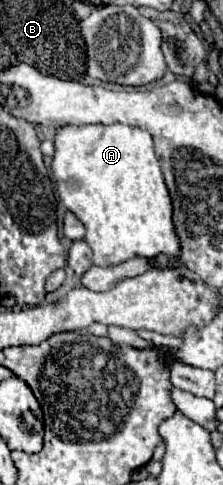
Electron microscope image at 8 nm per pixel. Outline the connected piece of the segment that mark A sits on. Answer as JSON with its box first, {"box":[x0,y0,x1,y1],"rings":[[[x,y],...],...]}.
{"box":[52,124,180,266],"rings":[[[102,124],[64,126],[64,128],[60,128],[56,132],[54,144],[56,144],[56,154],[54,154],[54,160],[52,160],[52,174],[54,174],[54,182],[56,182],[60,200],[86,226],[84,240],[92,248],[92,254],[94,254],[92,262],[96,266],[116,266],[116,264],[122,264],[122,262],[132,260],[132,258],[158,258],[160,254],[166,254],[168,258],[178,258],[180,256],[180,238],[176,238],[176,230],[174,230],[174,222],[172,222],[172,200],[170,200],[168,188],[164,184],[164,178],[162,178],[160,160],[158,160],[158,156],[154,152],[154,140],[152,140],[152,136],[146,130],[140,130],[136,126],[126,126],[126,124],[110,124],[110,126],[102,126]]]}

